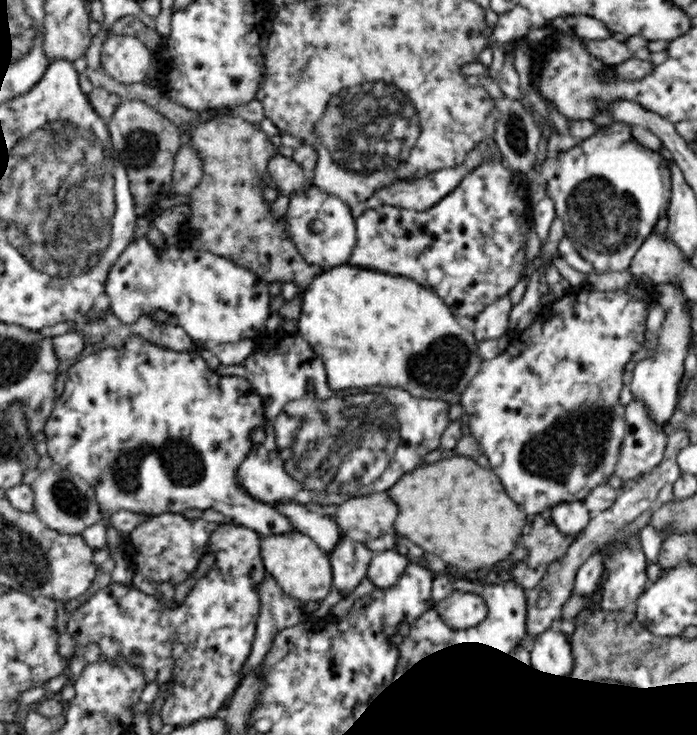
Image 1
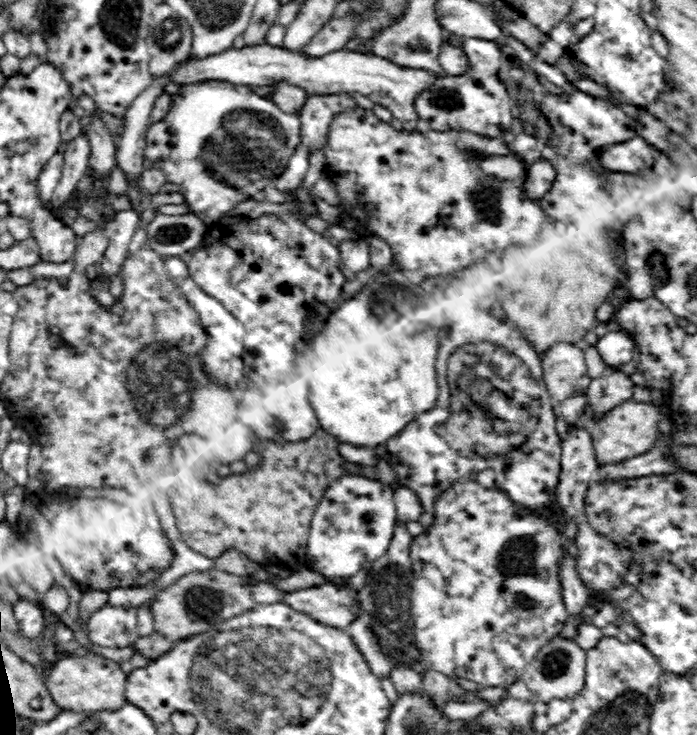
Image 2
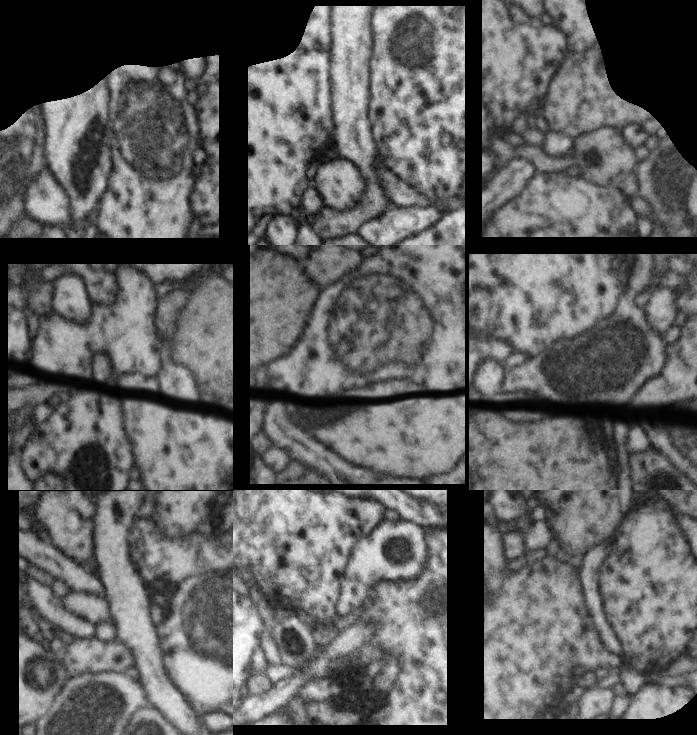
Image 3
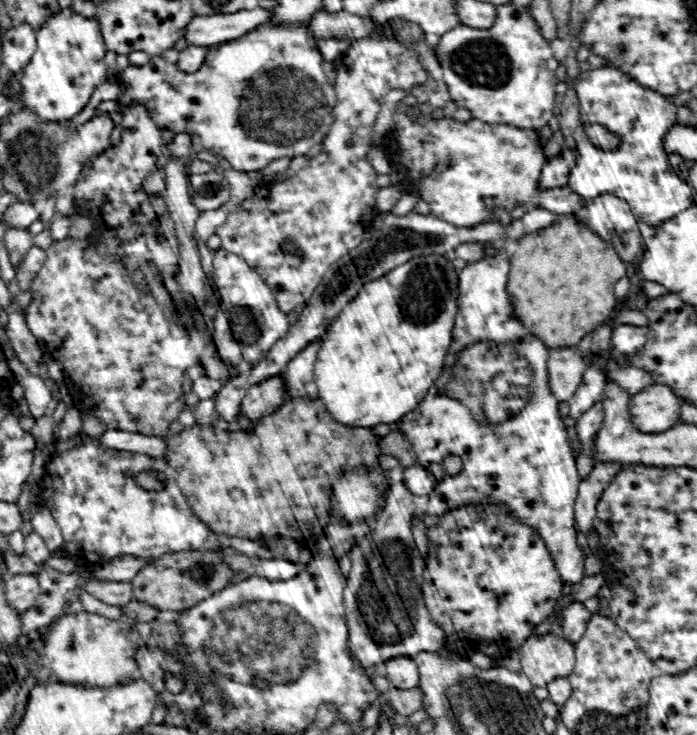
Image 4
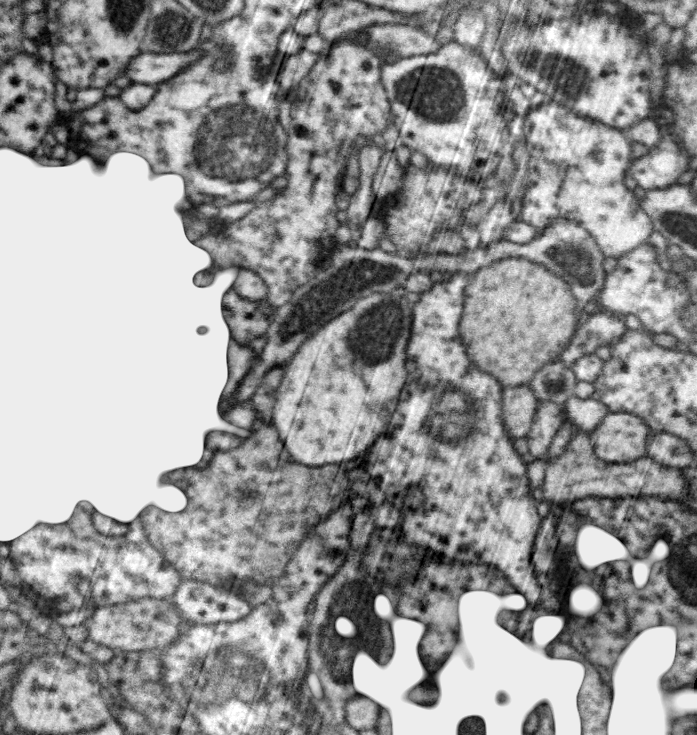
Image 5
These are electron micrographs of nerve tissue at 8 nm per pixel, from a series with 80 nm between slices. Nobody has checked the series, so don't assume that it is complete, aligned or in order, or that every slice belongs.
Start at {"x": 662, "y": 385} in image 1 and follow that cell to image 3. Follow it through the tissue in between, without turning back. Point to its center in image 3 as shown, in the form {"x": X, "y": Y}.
{"x": 128, "y": 598}

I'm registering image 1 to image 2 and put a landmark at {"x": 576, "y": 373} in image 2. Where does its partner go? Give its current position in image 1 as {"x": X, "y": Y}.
{"x": 363, "y": 526}

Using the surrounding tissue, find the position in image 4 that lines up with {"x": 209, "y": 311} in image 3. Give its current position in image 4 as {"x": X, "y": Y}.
{"x": 600, "y": 256}

